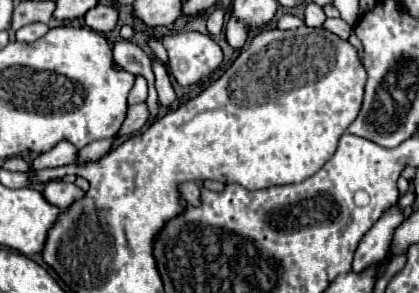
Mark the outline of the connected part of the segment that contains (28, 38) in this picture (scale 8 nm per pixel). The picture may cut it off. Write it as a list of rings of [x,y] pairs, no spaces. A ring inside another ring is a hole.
[[[34,22],[34,24],[22,26],[20,30],[16,30],[16,40],[18,40],[18,42],[34,42],[34,40],[38,40],[40,36],[44,36],[46,32],[48,32],[48,26],[46,26],[46,24]]]

